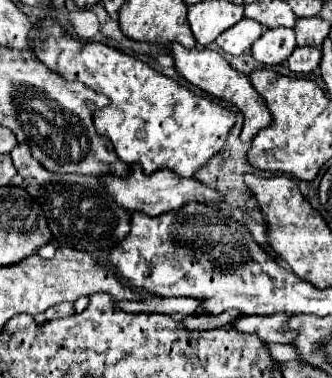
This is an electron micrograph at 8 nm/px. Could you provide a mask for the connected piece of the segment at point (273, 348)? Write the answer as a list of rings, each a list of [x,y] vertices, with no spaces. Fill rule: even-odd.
[[[268,344],[268,350],[270,350],[270,354],[278,360],[278,362],[290,362],[290,360],[302,360],[300,358],[300,354],[296,352],[296,348],[292,348],[290,344]]]

